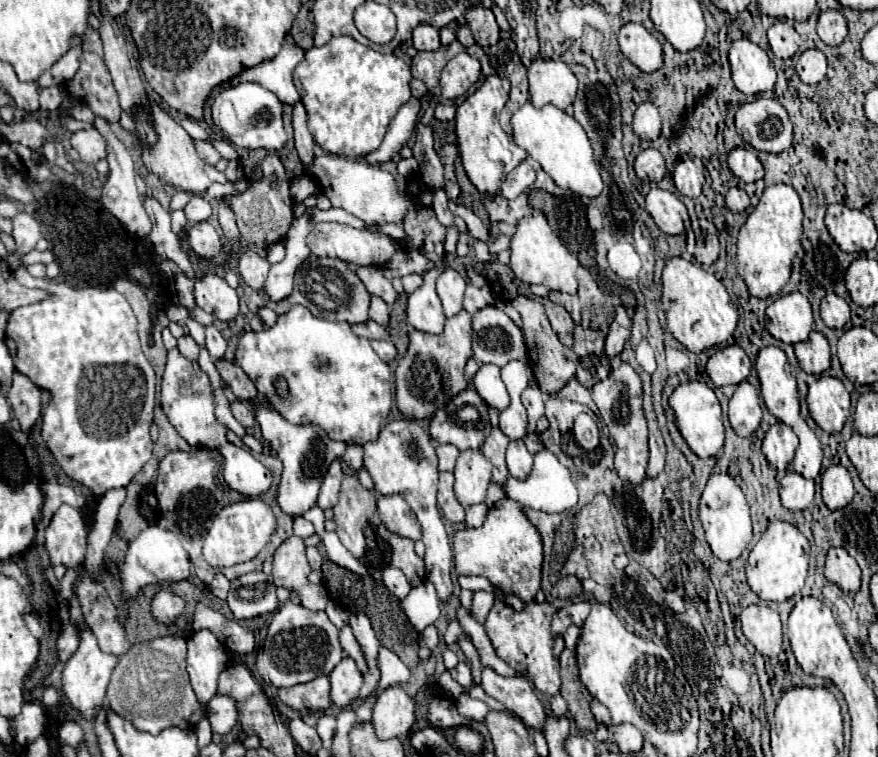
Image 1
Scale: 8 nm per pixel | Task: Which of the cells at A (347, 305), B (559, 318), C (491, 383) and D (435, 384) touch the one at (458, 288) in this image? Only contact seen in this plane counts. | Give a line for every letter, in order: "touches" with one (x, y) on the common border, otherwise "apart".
A: apart
B: apart
C: apart
D: touches (455, 315)

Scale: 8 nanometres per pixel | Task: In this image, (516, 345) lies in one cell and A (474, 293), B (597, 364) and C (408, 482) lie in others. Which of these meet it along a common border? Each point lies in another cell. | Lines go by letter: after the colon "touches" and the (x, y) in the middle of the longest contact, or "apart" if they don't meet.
A: touches (482, 308)
B: apart
C: apart

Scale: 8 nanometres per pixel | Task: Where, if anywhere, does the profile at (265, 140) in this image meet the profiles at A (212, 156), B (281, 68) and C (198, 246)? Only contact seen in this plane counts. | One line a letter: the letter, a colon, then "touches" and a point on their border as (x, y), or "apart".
A: apart
B: touches (262, 87)
C: apart

